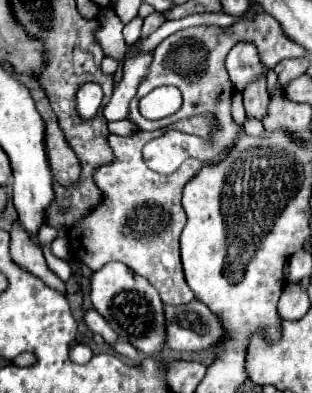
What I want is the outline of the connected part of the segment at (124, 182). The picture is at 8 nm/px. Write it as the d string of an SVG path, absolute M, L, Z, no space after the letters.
M194 116L154 132L136 132L134 136L126 138L110 134L114 162L96 170L96 184L104 192L104 202L72 230L68 230L68 240L76 258L80 258L92 270L100 270L104 264L114 260L128 264L136 274L144 276L152 286L156 286L164 304L176 306L194 300L194 294L184 280L178 248L178 238L186 224L180 198L184 184L200 170L202 162L198 158L188 158L178 168L178 172L164 176L146 168L142 162L142 148L164 130L178 130L184 134L198 134L208 138L212 120L212 116Z

